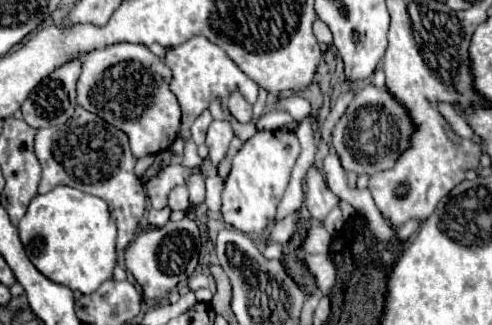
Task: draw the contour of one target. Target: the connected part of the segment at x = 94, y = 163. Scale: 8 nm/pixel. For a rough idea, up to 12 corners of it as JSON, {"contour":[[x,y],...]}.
{"contour":[[77,107],[39,129],[39,193],[95,195],[117,251],[145,213],[127,135]]}

